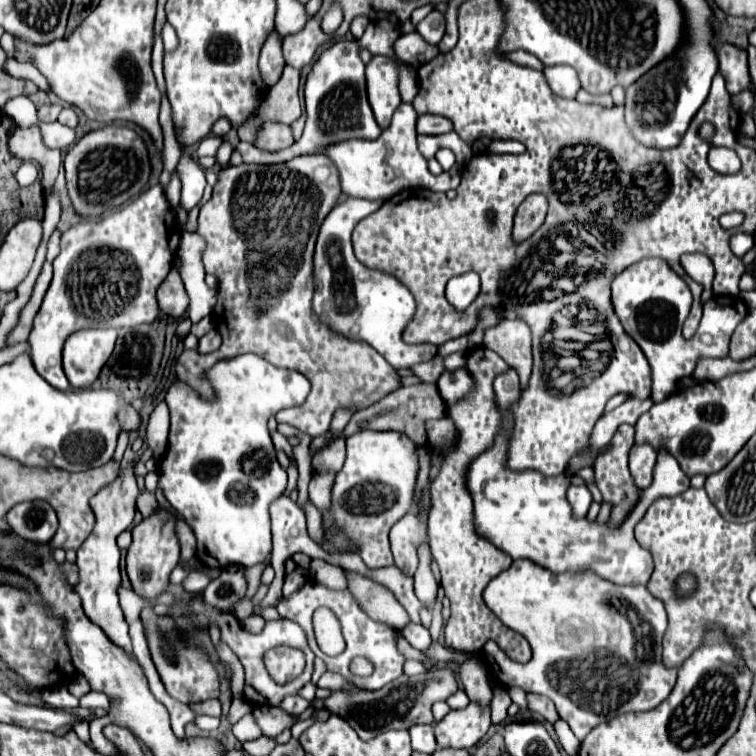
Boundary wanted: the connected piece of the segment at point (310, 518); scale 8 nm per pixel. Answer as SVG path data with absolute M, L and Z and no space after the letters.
M311 501L307 503L305 511L307 511L307 529L309 529L309 533L311 533L311 539L319 543L321 537L323 537L323 531L321 531L321 515L319 515L319 511L313 507Z

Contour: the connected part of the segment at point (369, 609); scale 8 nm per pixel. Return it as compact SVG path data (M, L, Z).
M349 573L347 581L349 581L349 591L353 593L361 611L365 611L365 615L371 617L373 621L387 623L393 629L401 629L409 621L407 613L393 599L393 595L387 587L383 587L367 577L361 577L359 573Z

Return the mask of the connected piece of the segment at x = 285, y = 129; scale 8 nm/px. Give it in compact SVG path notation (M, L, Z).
M263 121L261 129L257 131L255 147L265 151L281 151L293 145L293 133L291 125L283 125L277 121Z

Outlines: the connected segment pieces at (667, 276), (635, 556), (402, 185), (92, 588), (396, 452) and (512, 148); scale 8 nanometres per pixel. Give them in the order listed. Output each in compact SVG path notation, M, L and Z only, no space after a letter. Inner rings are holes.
M643 259L627 267L623 273L615 277L611 291L613 291L613 307L617 317L621 319L621 325L643 349L653 369L653 393L651 393L653 403L665 401L671 393L675 393L677 381L689 377L701 357L727 357L729 339L735 327L749 313L741 297L723 297L723 295L713 297L705 303L705 315L701 319L701 327L697 329L697 333L691 339L683 339L681 329L675 329L675 325L681 327L689 315L691 291L687 283L681 277L677 277L663 259ZM665 303L667 311L663 311ZM667 317L673 321L669 321Z
M507 369L493 379L493 393L495 405L503 413L501 429L491 449L477 455L467 467L467 489L473 499L477 533L487 537L487 541L513 559L531 559L555 573L593 569L599 577L617 585L647 585L653 573L653 557L637 543L633 529L653 501L659 497L675 497L689 489L689 477L681 471L675 457L661 447L655 465L655 479L647 489L643 489L641 501L619 531L611 531L607 525L597 525L587 519L573 519L571 507L565 499L565 491L571 484L569 471L559 477L543 477L539 471L513 471L507 465L507 441L511 439L513 425L511 405L515 405L521 393L515 369Z
M401 103L393 113L391 127L385 129L379 135L379 139L375 141L351 139L327 147L325 153L331 157L331 161L337 165L341 173L341 187L345 195L357 199L369 199L369 201L385 201L406 189L423 187L443 193L447 193L449 189L457 189L461 177L455 167L451 173L441 173L437 177L427 169L427 159L419 153L415 145L417 141L415 121L417 121L417 113L413 105Z
M129 465L129 467L121 467L117 479L105 485L97 495L91 497L89 505L95 513L95 527L87 537L87 541L77 551L79 585L75 585L75 591L81 595L85 615L93 623L97 623L115 645L123 647L131 655L133 651L131 651L131 639L127 633L127 621L125 621L123 609L119 607L119 595L117 595L121 577L119 577L119 547L115 539L133 523L137 495L139 495L139 487L135 481L135 465Z
M361 431L347 439L347 459L335 477L331 513L327 525L335 525L347 535L333 537L339 549L347 547L347 539L359 547L367 567L393 565L389 549L389 529L405 513L411 511L411 497L415 495L415 477L419 473L419 457L415 457L417 443L399 431Z
M491 141L491 149L487 149L489 153L495 155L503 155L503 153L523 153L525 145L519 141Z

